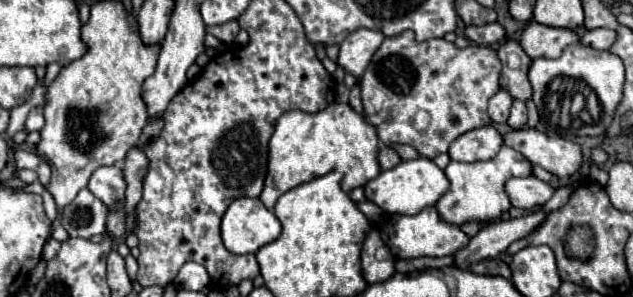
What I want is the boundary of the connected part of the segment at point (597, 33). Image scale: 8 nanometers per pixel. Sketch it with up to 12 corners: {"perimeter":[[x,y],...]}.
{"perimeter":[[592,29],[580,43],[594,49],[608,49],[616,33],[612,29]]}

